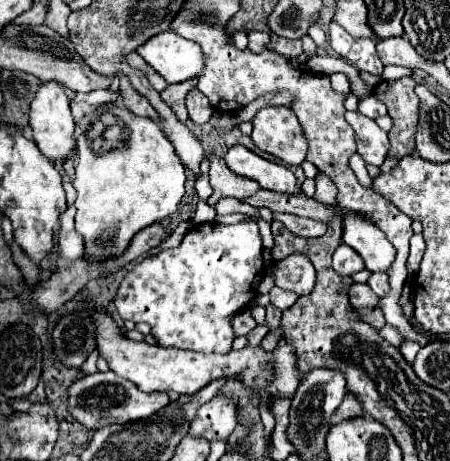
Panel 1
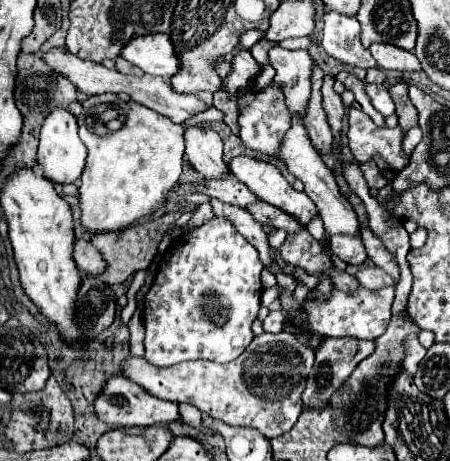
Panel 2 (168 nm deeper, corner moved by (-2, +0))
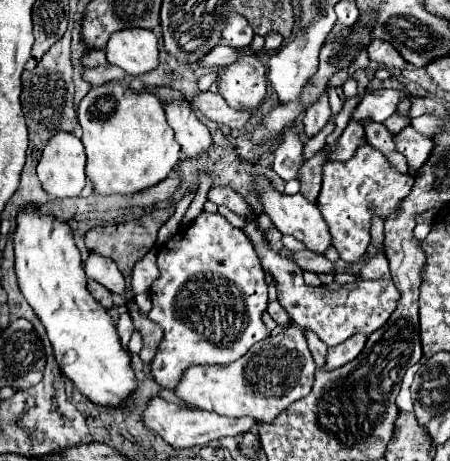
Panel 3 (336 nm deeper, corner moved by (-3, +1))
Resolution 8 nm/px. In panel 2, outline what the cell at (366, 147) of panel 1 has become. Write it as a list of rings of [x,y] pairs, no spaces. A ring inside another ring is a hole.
[[[356,108],[348,112],[348,142],[354,158],[358,162],[370,162],[380,156],[390,168],[402,170],[408,162],[402,152],[402,130],[400,128],[380,128],[372,118]]]

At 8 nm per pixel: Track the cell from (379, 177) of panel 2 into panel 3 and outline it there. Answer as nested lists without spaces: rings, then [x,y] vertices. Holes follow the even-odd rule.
[[[363,143],[349,161],[323,165],[323,185],[317,197],[317,207],[329,223],[333,245],[343,261],[355,263],[365,255],[371,241],[373,215],[387,219],[391,211],[395,211],[409,195],[413,183],[415,177],[399,173],[395,167],[391,167],[387,157],[369,143]]]

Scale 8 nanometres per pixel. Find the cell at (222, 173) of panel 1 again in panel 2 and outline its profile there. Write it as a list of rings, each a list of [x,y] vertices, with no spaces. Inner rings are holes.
[[[192,126],[184,132],[186,158],[204,178],[224,178],[230,174],[228,164],[222,160],[222,138],[212,128]]]

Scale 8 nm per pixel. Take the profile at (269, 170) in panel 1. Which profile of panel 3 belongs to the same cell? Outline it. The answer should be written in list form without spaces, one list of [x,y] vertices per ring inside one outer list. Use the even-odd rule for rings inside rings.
[[[257,177],[255,179],[255,185],[257,185],[257,193],[263,201],[263,207],[265,207],[265,213],[269,215],[269,219],[273,221],[275,229],[281,231],[283,235],[291,235],[295,237],[297,241],[301,241],[309,251],[313,253],[319,253],[319,255],[325,255],[325,251],[331,247],[331,233],[329,233],[329,227],[319,211],[317,205],[313,205],[311,201],[307,201],[301,193],[297,195],[281,195],[273,189],[271,181],[265,179],[265,177]]]

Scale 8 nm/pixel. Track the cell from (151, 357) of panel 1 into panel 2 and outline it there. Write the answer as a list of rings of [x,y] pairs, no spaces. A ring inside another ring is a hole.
[[[282,330],[280,334],[260,334],[240,354],[240,358],[218,364],[212,360],[192,360],[168,368],[152,366],[146,358],[130,356],[122,362],[122,376],[142,386],[148,394],[170,402],[188,402],[216,420],[230,426],[250,426],[266,438],[276,438],[290,430],[300,412],[300,394],[312,370],[314,352],[298,338]]]

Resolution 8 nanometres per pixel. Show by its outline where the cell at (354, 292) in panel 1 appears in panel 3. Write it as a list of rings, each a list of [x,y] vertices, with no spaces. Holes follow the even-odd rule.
[[[295,251],[291,259],[303,269],[303,271],[313,271],[313,273],[331,273],[333,265],[327,257],[319,257],[317,253],[311,251]]]

